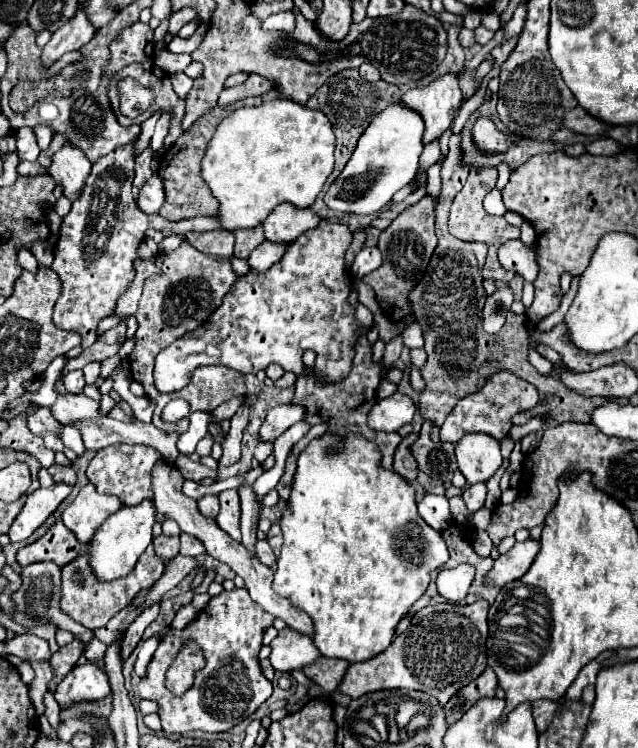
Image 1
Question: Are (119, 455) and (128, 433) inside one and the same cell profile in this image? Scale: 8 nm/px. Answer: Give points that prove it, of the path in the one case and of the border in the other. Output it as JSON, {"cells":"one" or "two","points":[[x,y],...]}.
{"cells":"two","points":[[96,451],[117,444],[143,445],[154,448],[159,454],[161,454],[162,459]]}

